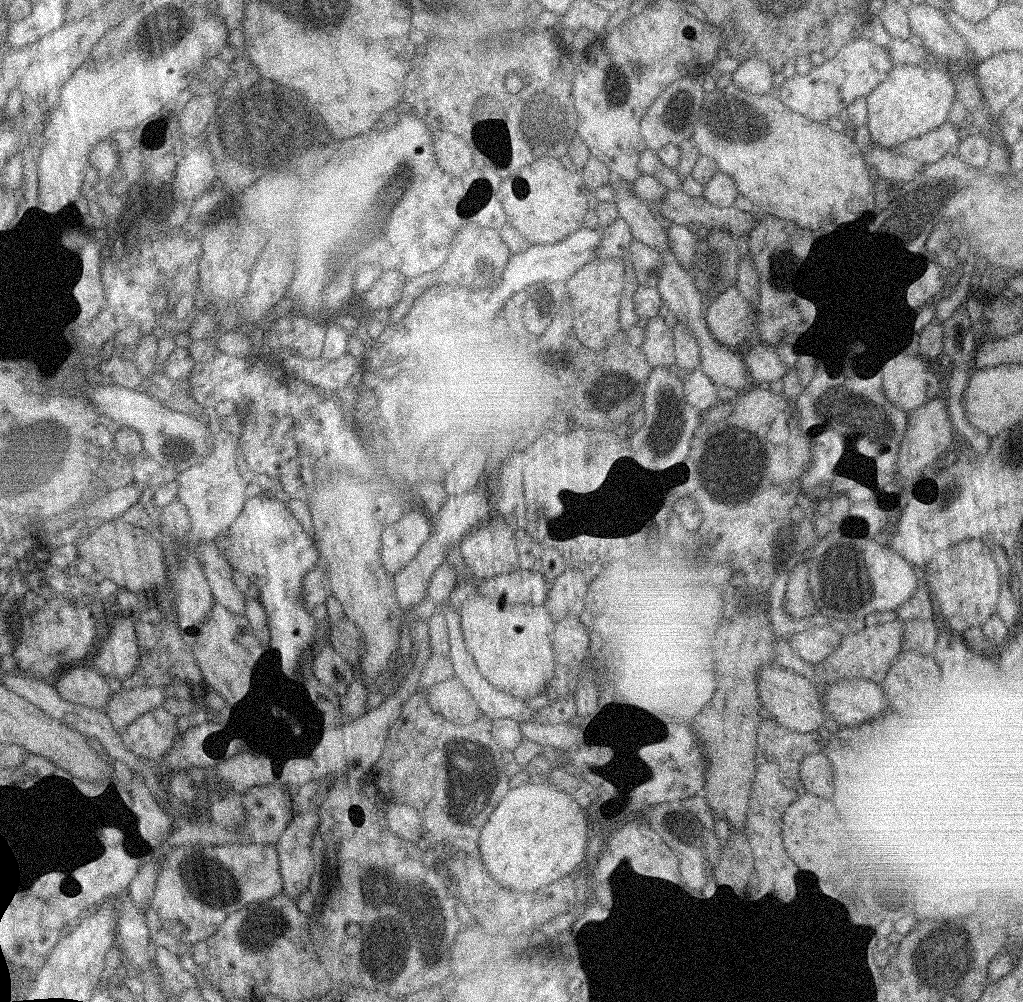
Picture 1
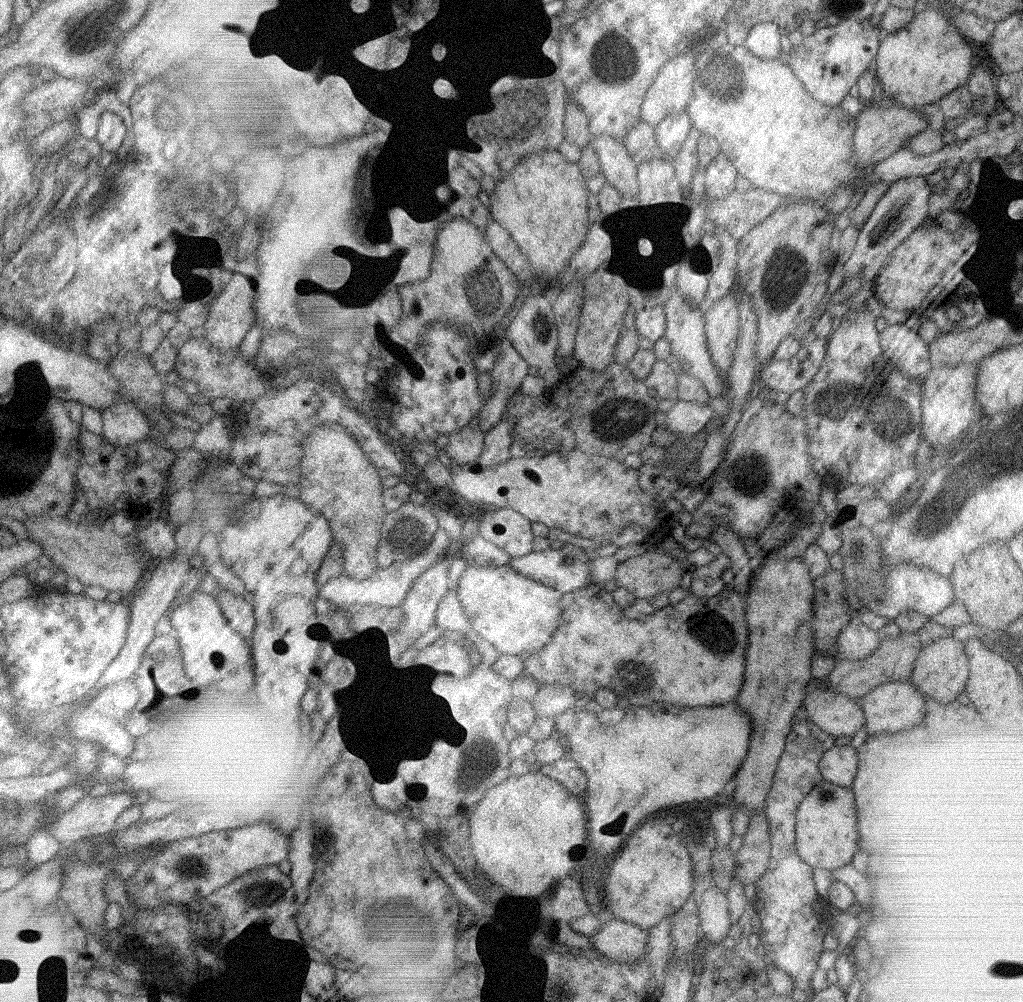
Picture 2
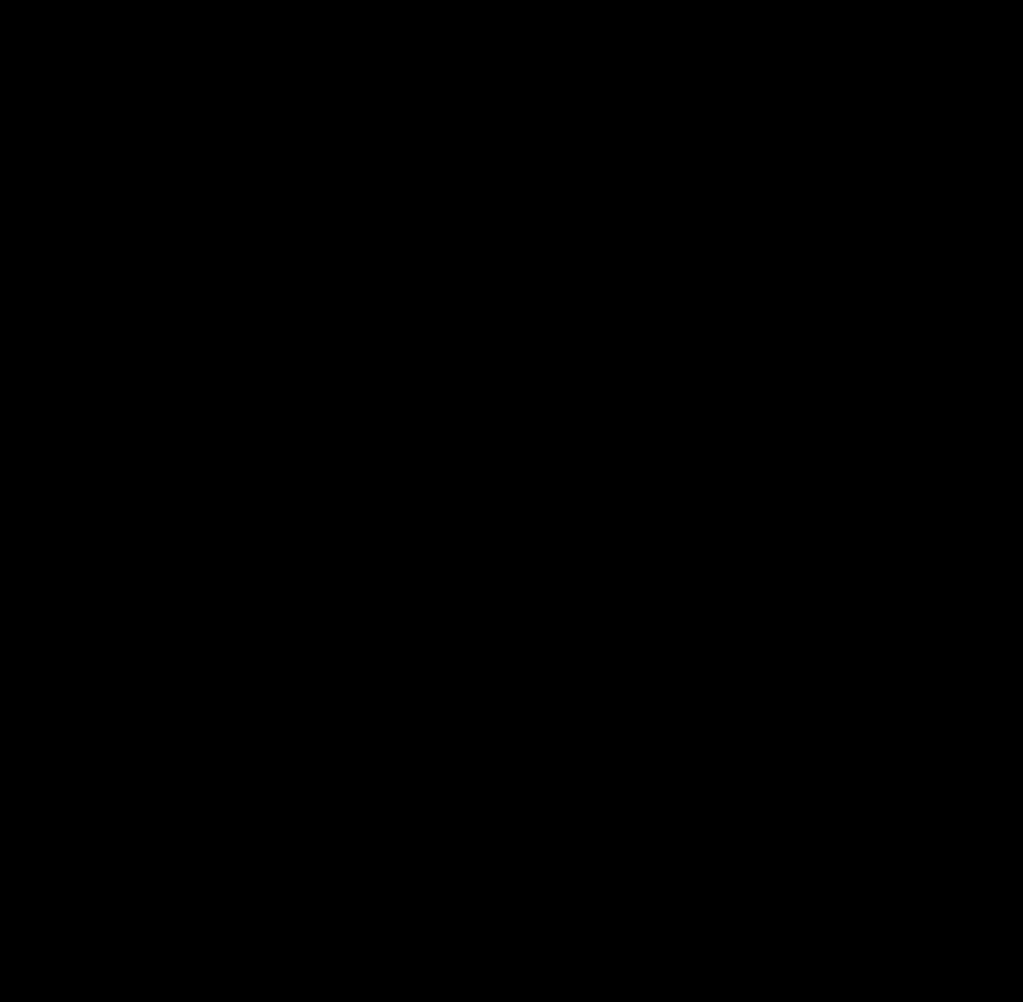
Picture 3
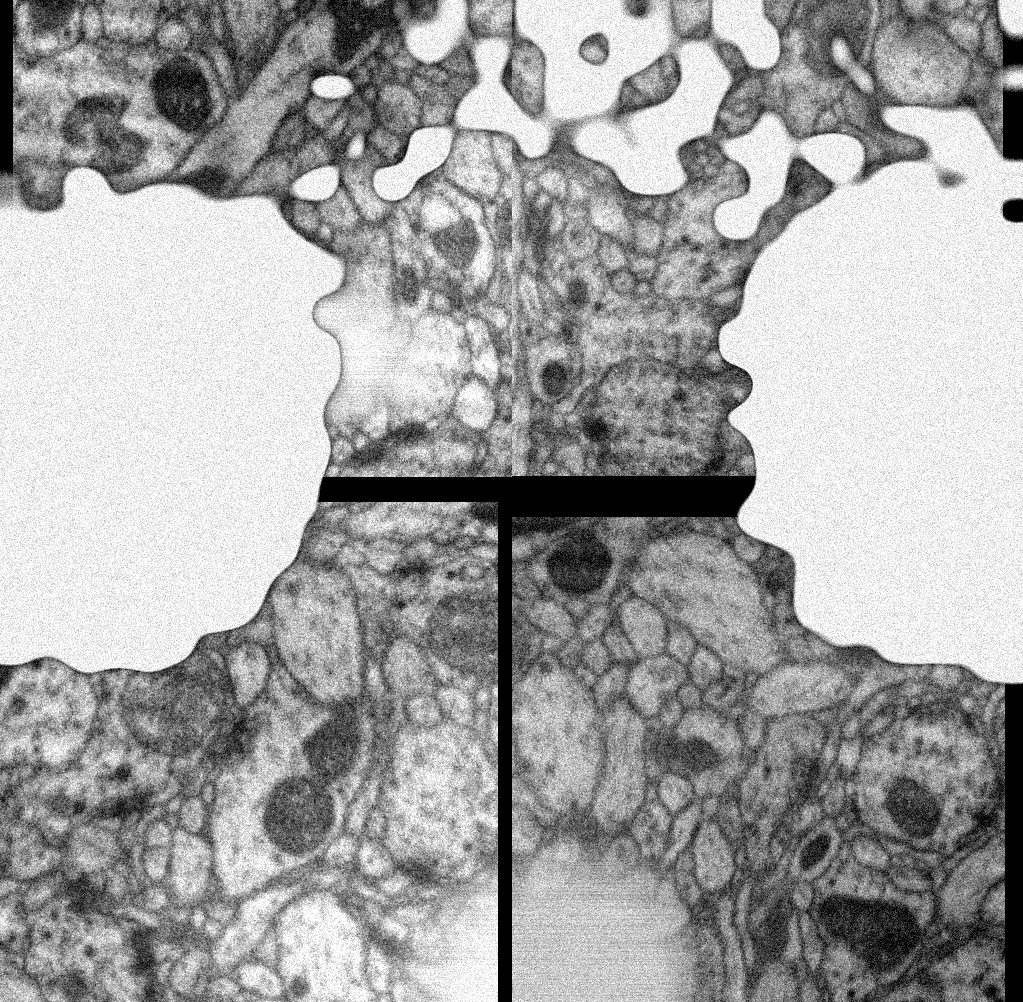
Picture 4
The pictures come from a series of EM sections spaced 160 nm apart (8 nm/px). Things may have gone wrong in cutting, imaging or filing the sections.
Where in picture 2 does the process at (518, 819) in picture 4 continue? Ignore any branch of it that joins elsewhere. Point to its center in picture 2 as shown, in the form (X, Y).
(534, 336)

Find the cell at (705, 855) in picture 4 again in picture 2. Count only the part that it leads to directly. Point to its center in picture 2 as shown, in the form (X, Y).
(721, 320)

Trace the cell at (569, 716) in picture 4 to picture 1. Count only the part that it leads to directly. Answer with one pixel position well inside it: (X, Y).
(544, 202)

